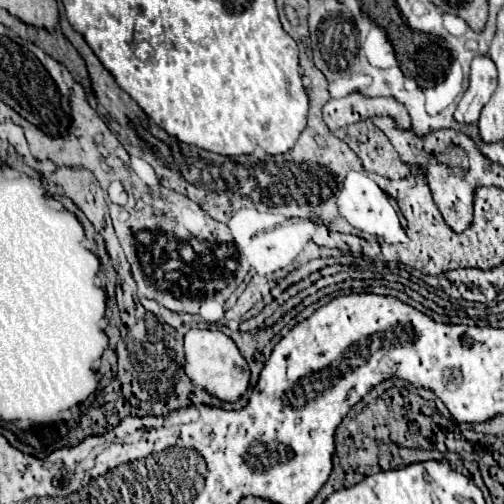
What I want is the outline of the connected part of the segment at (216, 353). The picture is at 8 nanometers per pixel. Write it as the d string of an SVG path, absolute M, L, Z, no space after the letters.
M190 329L184 335L184 351L186 351L184 371L194 385L206 389L220 401L236 401L246 393L250 383L248 363L228 335L210 329Z

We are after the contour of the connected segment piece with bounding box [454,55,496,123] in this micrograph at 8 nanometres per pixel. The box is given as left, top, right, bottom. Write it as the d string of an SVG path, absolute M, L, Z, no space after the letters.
M488 55L474 57L468 81L470 85L460 99L454 117L462 123L476 123L482 107L488 103L496 89L496 65L492 65L492 59Z

